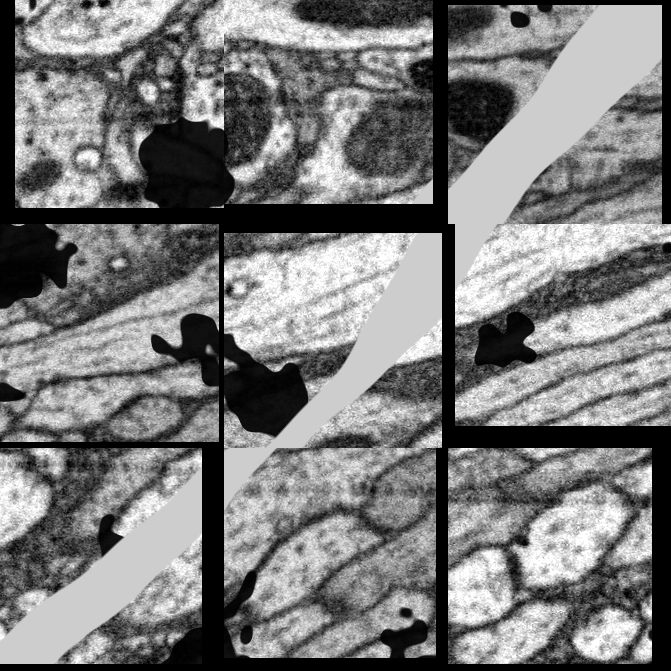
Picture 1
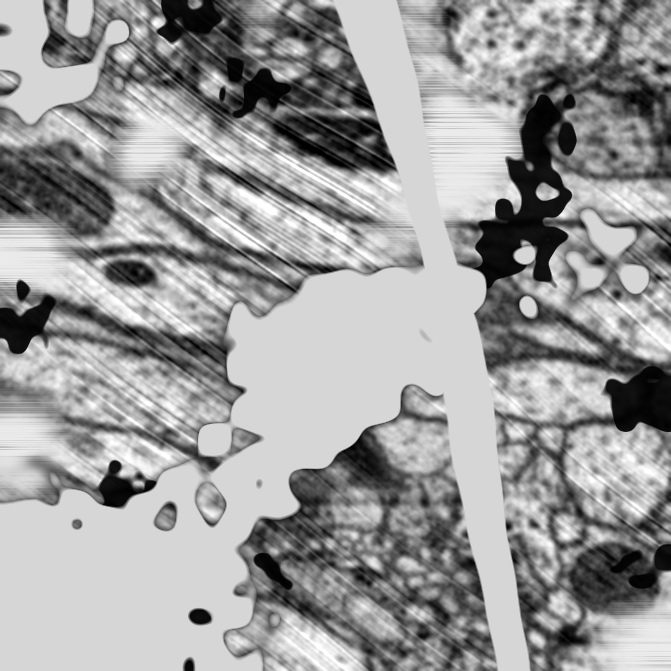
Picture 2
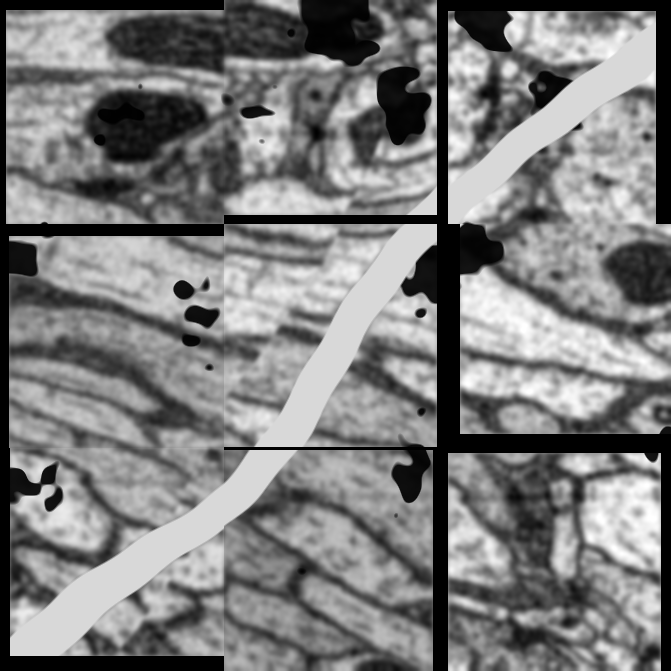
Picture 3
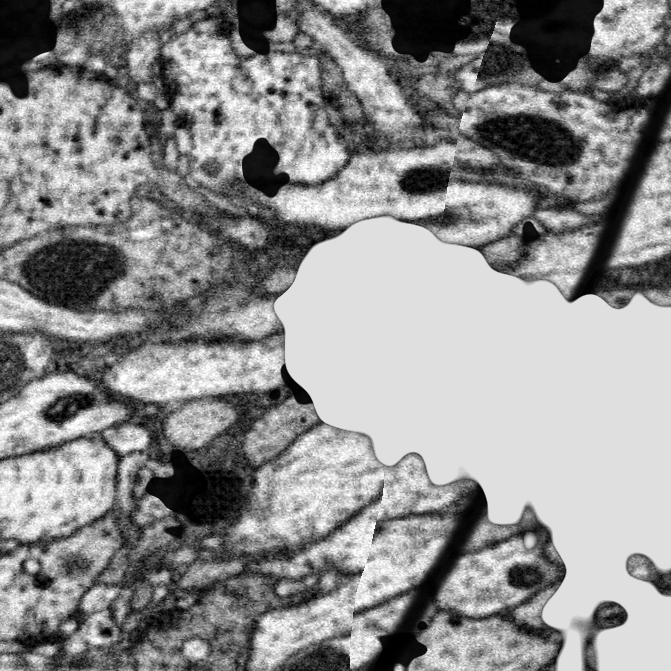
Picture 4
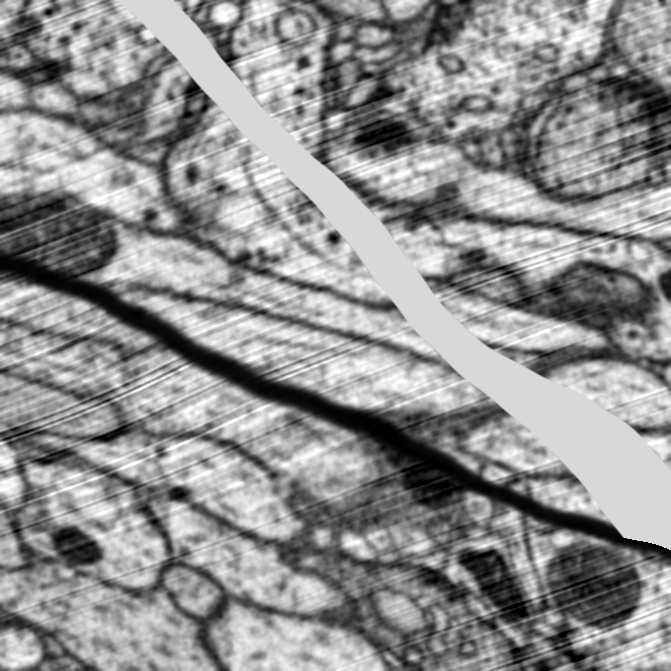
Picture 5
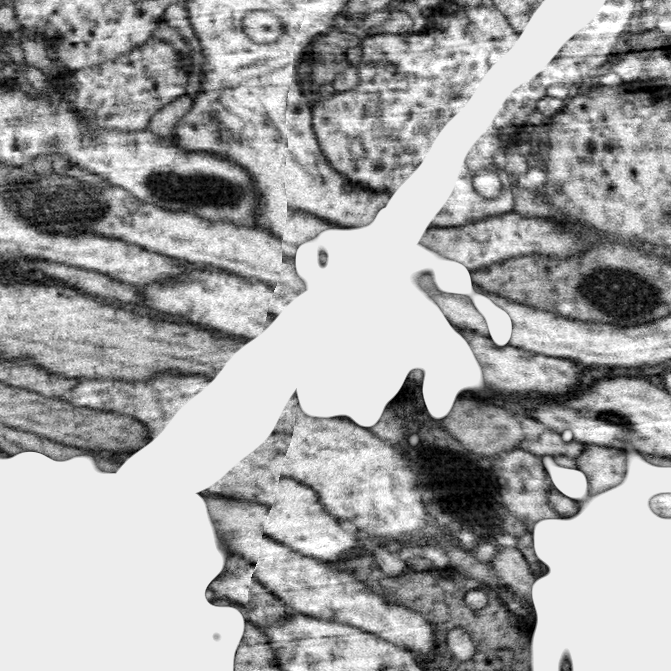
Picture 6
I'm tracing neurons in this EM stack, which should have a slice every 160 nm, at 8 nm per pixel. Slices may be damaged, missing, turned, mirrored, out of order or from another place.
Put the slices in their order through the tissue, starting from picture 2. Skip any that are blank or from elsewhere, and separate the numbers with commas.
2, 5, 6, 4, 3, 1

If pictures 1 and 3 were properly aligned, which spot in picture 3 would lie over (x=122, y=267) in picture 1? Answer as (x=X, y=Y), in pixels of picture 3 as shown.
(x=572, y=265)

